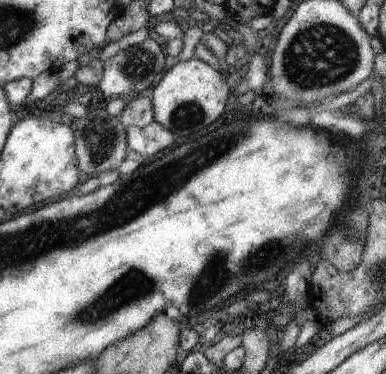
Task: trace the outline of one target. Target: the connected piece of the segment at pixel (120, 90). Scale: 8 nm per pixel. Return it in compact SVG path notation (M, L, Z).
M148 37L142 43L129 46L117 54L107 53L104 56L103 75L96 87L103 92L107 100L140 94L142 90L150 89L150 86L154 86L162 80L164 62L166 62L166 56L164 56L162 46L156 42L156 39Z

